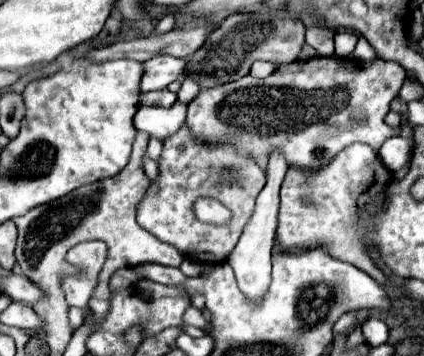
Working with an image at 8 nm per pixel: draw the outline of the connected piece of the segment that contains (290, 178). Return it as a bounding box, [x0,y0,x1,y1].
[277,143,391,285]

